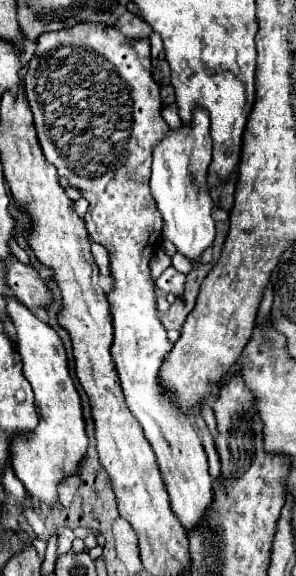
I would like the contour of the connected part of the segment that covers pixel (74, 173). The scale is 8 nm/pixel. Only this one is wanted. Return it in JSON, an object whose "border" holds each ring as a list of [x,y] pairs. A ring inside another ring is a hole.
{"border":[[[80,23],[72,29],[62,29],[54,33],[42,33],[36,43],[36,53],[26,65],[22,75],[32,113],[36,115],[36,131],[40,131],[40,145],[46,159],[56,165],[60,177],[66,177],[70,185],[82,189],[84,199],[90,207],[84,217],[86,229],[92,241],[104,245],[110,255],[110,273],[114,279],[114,289],[106,295],[114,325],[112,359],[116,363],[120,383],[124,389],[126,405],[144,429],[150,441],[164,483],[170,495],[170,507],[186,531],[196,529],[206,511],[212,507],[214,491],[212,479],[208,475],[206,453],[198,431],[192,421],[178,411],[178,407],[160,393],[158,369],[162,359],[170,353],[172,343],[166,337],[166,329],[160,323],[156,307],[156,283],[150,277],[148,263],[154,251],[160,247],[162,217],[148,185],[148,169],[152,163],[152,149],[170,131],[168,123],[162,119],[162,99],[160,85],[152,75],[152,57],[148,39],[128,39],[118,29],[108,29],[100,23]]]}

